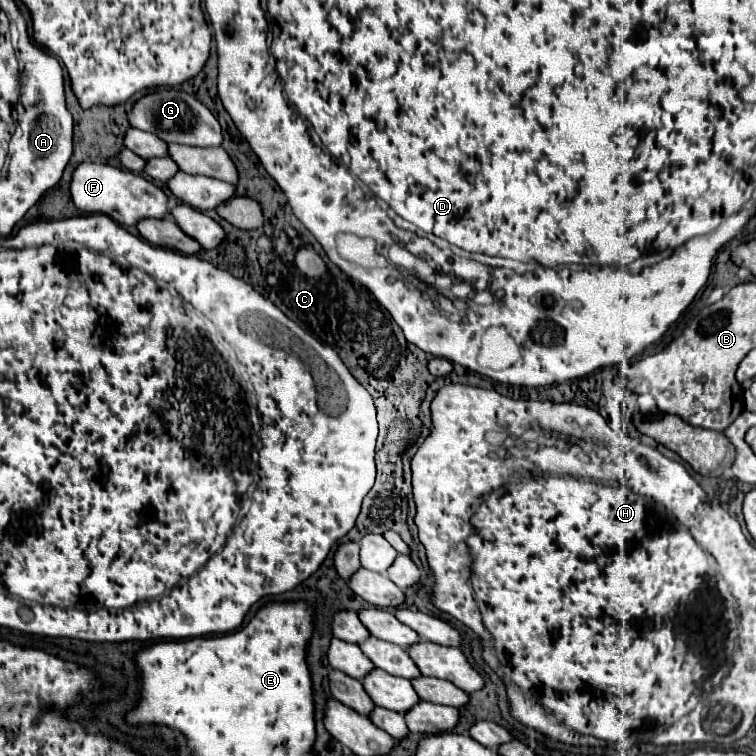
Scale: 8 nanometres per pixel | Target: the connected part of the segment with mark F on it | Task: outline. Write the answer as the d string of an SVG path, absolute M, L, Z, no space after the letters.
M81 163L73 171L69 191L71 191L73 203L79 211L109 215L113 221L117 221L125 227L137 225L137 221L143 217L161 219L161 217L169 215L167 195L159 187L155 187L151 181L147 181L141 175L135 175L127 169L103 165L103 163Z

